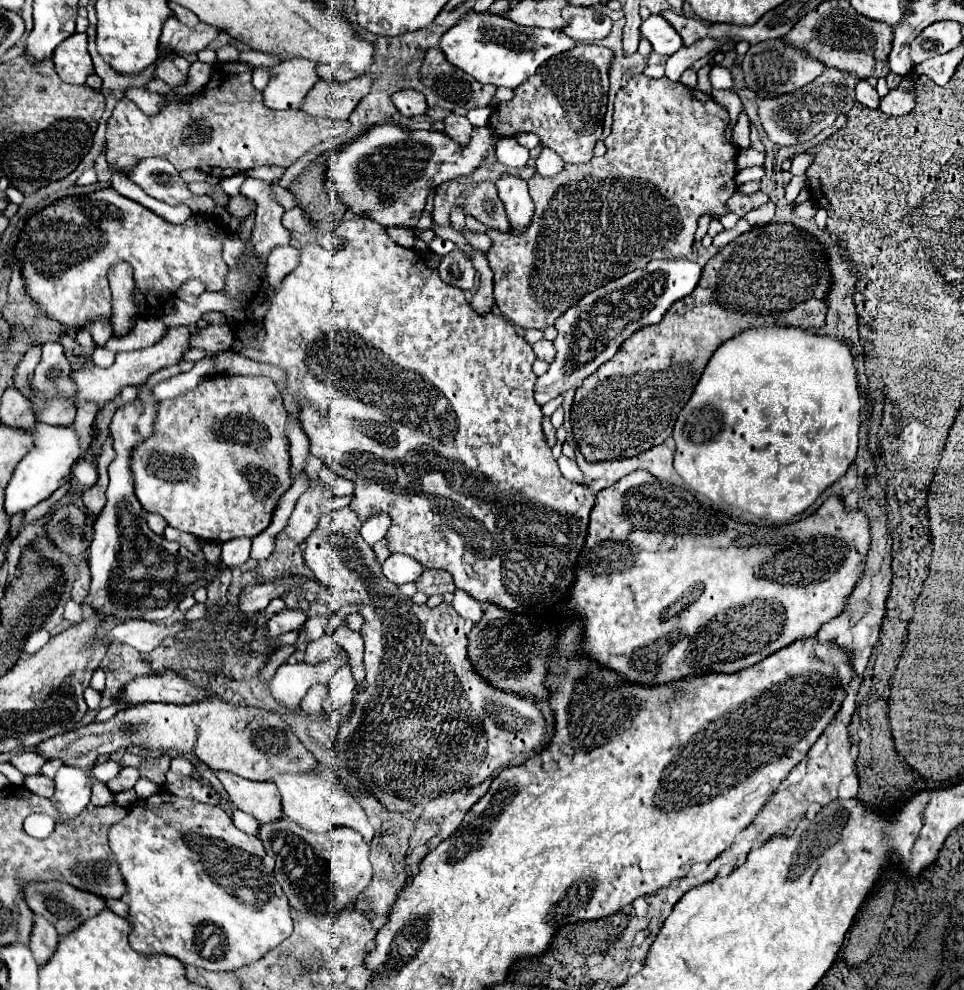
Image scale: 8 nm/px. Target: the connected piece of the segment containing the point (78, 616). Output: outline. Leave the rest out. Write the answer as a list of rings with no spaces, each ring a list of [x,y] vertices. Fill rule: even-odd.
[[[68,601],[64,609],[64,619],[70,623],[80,623],[82,621],[82,607],[76,601]]]

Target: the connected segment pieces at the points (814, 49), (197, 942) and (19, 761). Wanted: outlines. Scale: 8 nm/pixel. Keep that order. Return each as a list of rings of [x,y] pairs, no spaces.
[[[824,1],[812,9],[794,29],[784,37],[788,43],[804,49],[810,57],[820,59],[826,67],[836,67],[846,73],[854,73],[862,79],[886,77],[888,53],[892,49],[892,27],[860,17],[848,1]]]
[[[156,793],[148,799],[140,799],[130,807],[130,813],[126,819],[122,819],[120,823],[110,827],[108,833],[108,841],[110,841],[110,849],[120,865],[120,871],[124,875],[128,893],[124,897],[124,901],[130,907],[130,917],[128,921],[132,923],[132,933],[130,933],[130,945],[134,951],[142,953],[142,955],[170,955],[180,959],[186,965],[194,965],[198,969],[206,969],[206,971],[234,971],[240,969],[244,965],[250,965],[254,961],[258,961],[260,957],[264,957],[270,949],[274,949],[276,945],[280,945],[284,939],[290,937],[292,933],[292,919],[290,919],[290,907],[288,907],[288,899],[284,897],[282,887],[278,885],[278,881],[274,879],[274,861],[272,857],[266,855],[264,845],[258,837],[250,837],[246,833],[242,833],[240,829],[234,827],[232,819],[226,815],[226,811],[222,807],[212,807],[212,805],[204,805],[204,803],[196,803],[192,799],[180,799],[172,793]]]
[[[22,751],[22,753],[16,753],[14,757],[10,757],[8,763],[14,765],[24,775],[38,775],[40,767],[46,763],[46,759],[34,751]]]

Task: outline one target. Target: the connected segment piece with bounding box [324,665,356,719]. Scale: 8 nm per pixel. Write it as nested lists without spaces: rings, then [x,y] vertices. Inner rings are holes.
[[[348,665],[338,667],[328,683],[328,695],[324,701],[324,719],[328,719],[328,715],[332,715],[338,707],[350,703],[354,689],[356,689],[356,683],[350,667]]]

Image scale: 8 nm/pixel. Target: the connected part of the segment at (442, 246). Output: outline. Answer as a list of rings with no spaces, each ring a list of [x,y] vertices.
[[[434,237],[434,241],[428,245],[430,253],[440,255],[440,257],[444,257],[446,253],[450,253],[454,247],[456,247],[456,245],[454,245],[452,241],[448,241],[448,239],[440,239],[440,237]]]

